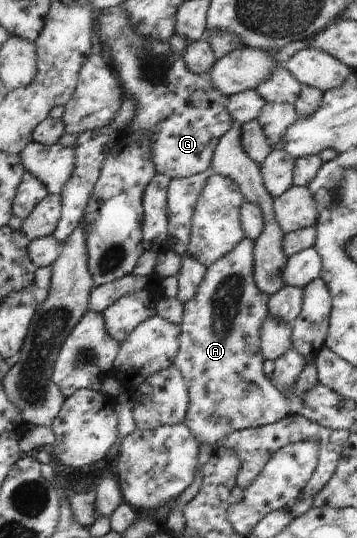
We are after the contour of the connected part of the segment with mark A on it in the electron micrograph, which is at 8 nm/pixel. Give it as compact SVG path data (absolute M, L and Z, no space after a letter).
M244 237L230 253L226 253L226 255L222 255L214 265L210 265L207 268L206 275L204 275L204 279L202 279L202 283L200 283L200 287L198 287L198 291L196 291L196 295L190 299L190 301L186 301L186 303L182 304L182 309L184 309L184 313L182 313L182 321L180 321L180 349L175 358L175 367L182 373L182 377L184 377L184 381L186 381L186 387L188 387L189 394L189 407L186 413L186 419L184 419L183 425L186 425L192 431L192 435L196 437L197 443L202 445L202 443L206 443L206 445L210 445L213 447L220 441L220 439L224 439L224 437L228 437L230 433L234 431L239 431L247 428L256 428L256 427L264 427L264 425L269 425L272 423L276 423L276 421L281 421L285 419L290 414L290 407L288 407L288 399L284 397L284 395L280 394L276 387L273 387L269 379L266 378L266 375L263 373L263 364L265 362L264 357L262 357L262 353L260 353L260 327L262 327L262 321L266 319L268 314L267 304L269 296L261 293L258 290L258 287L255 285L254 277L253 277L253 268L254 268L254 250L255 241L252 239L247 239Z

